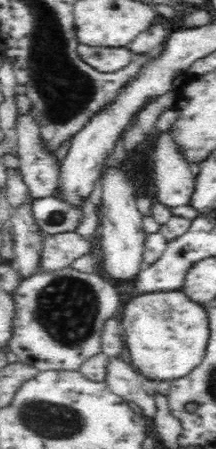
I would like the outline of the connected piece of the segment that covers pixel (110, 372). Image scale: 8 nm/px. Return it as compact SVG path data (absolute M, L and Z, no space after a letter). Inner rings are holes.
M118 356L108 357L103 381L114 394L140 406L147 419L155 415L154 397L146 393L142 387L142 375L138 375L130 363L126 363Z

